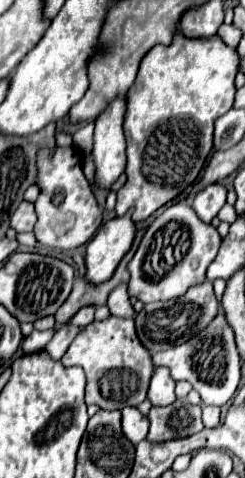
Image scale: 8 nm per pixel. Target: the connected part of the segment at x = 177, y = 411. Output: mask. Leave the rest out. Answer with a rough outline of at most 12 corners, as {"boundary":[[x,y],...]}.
{"boundary":[[185,401],[151,407],[147,441],[187,437],[203,429],[201,407]]}

